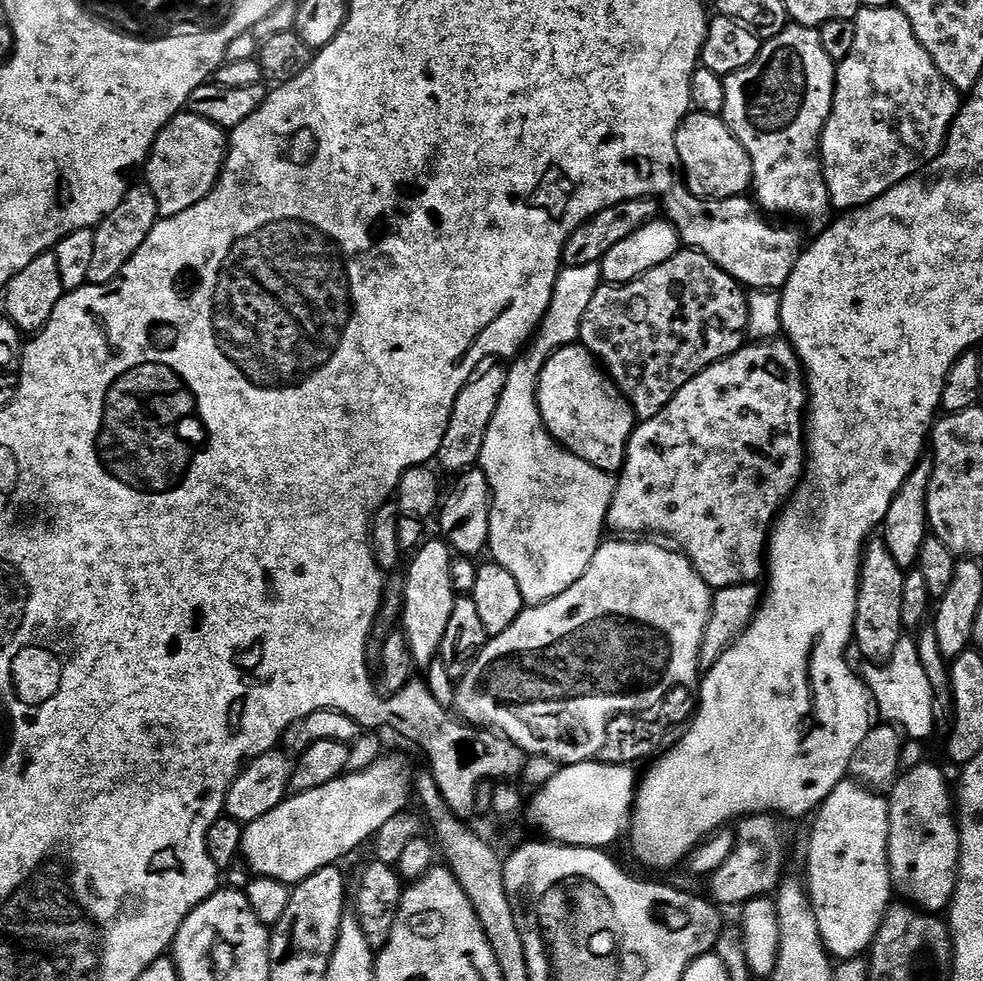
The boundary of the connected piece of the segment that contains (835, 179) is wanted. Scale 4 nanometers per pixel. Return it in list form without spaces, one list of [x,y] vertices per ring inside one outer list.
[[[895,6],[890,8],[861,7],[860,11],[856,13],[854,21],[854,50],[850,50],[850,54],[846,54],[846,58],[839,61],[836,69],[836,85],[832,94],[832,109],[828,114],[828,120],[824,123],[824,128],[820,131],[818,141],[818,164],[822,169],[827,203],[831,207],[833,204],[834,207],[840,208],[836,210],[861,208],[863,204],[868,204],[874,198],[886,194],[886,190],[890,190],[895,184],[900,184],[903,180],[907,180],[909,176],[913,175],[921,167],[922,161],[925,159],[924,151],[927,150],[928,143],[936,139],[936,141],[939,141],[947,133],[948,129],[952,127],[952,121],[956,119],[958,111],[958,100],[955,100],[955,98],[957,99],[948,81],[941,75],[938,68],[934,66],[934,62],[918,42],[918,38],[914,34],[906,14],[902,14],[899,8]]]

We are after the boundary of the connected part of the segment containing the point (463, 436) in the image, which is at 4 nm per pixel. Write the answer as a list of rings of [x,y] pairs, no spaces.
[[[500,366],[485,367],[464,385],[464,389],[454,402],[448,425],[442,434],[440,449],[436,451],[436,460],[446,471],[453,474],[467,472],[479,461],[490,418],[494,418],[494,410],[498,410],[498,398],[502,398],[502,386],[506,386],[508,374],[503,367],[492,367]]]

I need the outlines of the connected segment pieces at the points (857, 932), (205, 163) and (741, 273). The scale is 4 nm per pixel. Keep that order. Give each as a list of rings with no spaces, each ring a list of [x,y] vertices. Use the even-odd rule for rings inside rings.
[[[845,778],[821,802],[814,813],[812,837],[808,840],[808,880],[806,887],[812,898],[814,914],[818,918],[818,930],[822,934],[824,949],[837,961],[864,956],[876,940],[884,916],[894,900],[892,871],[888,865],[888,850],[892,839],[892,819],[888,813],[888,800],[864,787],[863,784]]]
[[[187,110],[175,116],[170,123],[156,135],[152,149],[143,161],[144,184],[156,203],[157,217],[163,218],[182,214],[182,210],[190,210],[211,192],[220,167],[226,155],[225,129],[206,122],[206,118],[198,118]]]
[[[744,196],[725,200],[692,198],[689,201],[688,228],[679,229],[680,243],[685,249],[701,252],[745,289],[783,289],[798,255],[796,236],[790,229],[767,224],[765,213]]]

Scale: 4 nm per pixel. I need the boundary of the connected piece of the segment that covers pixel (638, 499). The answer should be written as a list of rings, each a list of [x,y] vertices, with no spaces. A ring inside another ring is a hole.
[[[777,338],[763,342],[745,343],[736,352],[731,352],[723,360],[714,362],[706,370],[702,370],[678,394],[670,398],[670,402],[654,418],[639,421],[632,429],[632,436],[628,439],[628,446],[624,450],[624,466],[615,481],[616,489],[612,501],[608,506],[606,524],[613,533],[623,534],[628,538],[640,538],[643,532],[653,532],[653,537],[663,538],[671,542],[694,566],[694,570],[708,583],[713,590],[729,588],[735,584],[750,584],[761,579],[766,566],[766,520],[764,511],[768,504],[780,506],[796,490],[802,479],[806,463],[806,377],[802,365],[792,351],[787,339]]]

